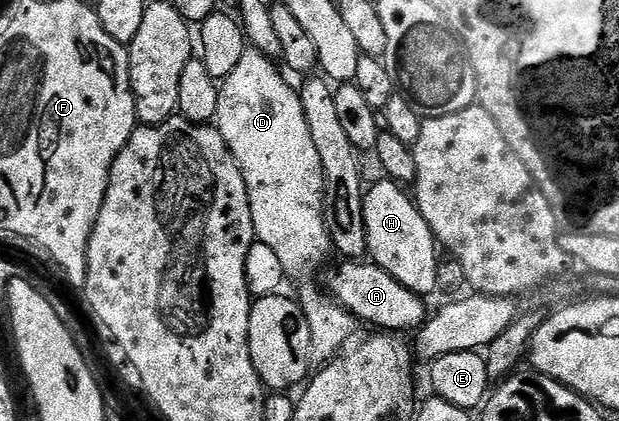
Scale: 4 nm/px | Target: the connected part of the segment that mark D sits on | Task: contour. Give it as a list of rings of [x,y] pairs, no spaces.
[[[252,49],[246,50],[243,61],[239,61],[239,65],[235,65],[235,70],[220,84],[219,109],[217,110],[215,126],[219,134],[223,137],[223,141],[227,141],[227,145],[231,149],[231,153],[235,157],[239,169],[243,173],[243,181],[247,181],[247,197],[251,201],[251,221],[255,225],[256,242],[267,245],[279,256],[279,262],[283,265],[285,274],[290,280],[309,279],[313,275],[313,267],[319,266],[328,255],[331,255],[329,234],[325,228],[325,182],[323,181],[323,165],[321,164],[319,152],[315,150],[315,141],[311,141],[311,129],[307,129],[307,117],[303,117],[301,96],[295,90],[295,87],[292,87],[277,72],[277,66],[278,64],[274,60],[269,59],[263,53]]]

